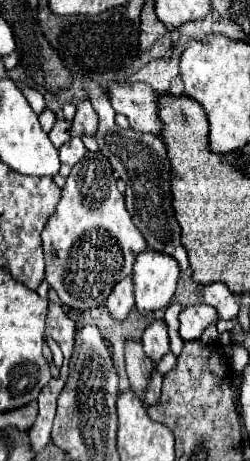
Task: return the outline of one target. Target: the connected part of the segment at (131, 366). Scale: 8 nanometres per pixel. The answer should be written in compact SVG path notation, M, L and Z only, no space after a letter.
M130 342L126 346L126 372L130 380L130 390L144 402L146 386L150 382L154 362L144 354L140 342Z

